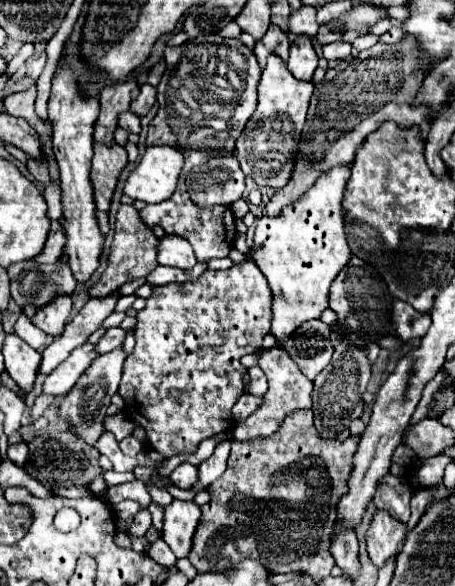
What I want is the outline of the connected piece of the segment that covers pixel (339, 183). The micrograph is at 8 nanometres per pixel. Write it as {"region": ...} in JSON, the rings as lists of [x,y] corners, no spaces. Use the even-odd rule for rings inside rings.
{"region":[[[349,165],[329,169],[299,201],[287,205],[279,217],[261,217],[253,237],[253,259],[267,277],[273,293],[271,335],[277,345],[287,341],[301,323],[321,317],[329,307],[329,285],[351,257],[343,231],[343,189]]]}

